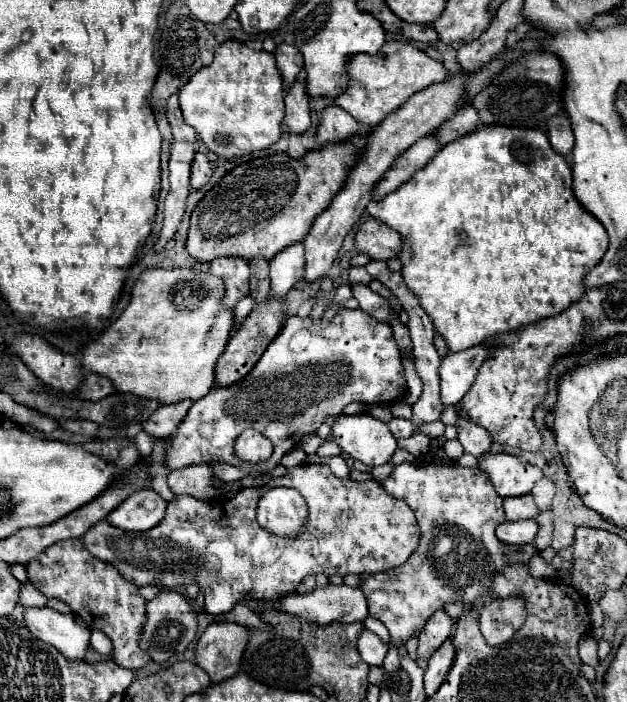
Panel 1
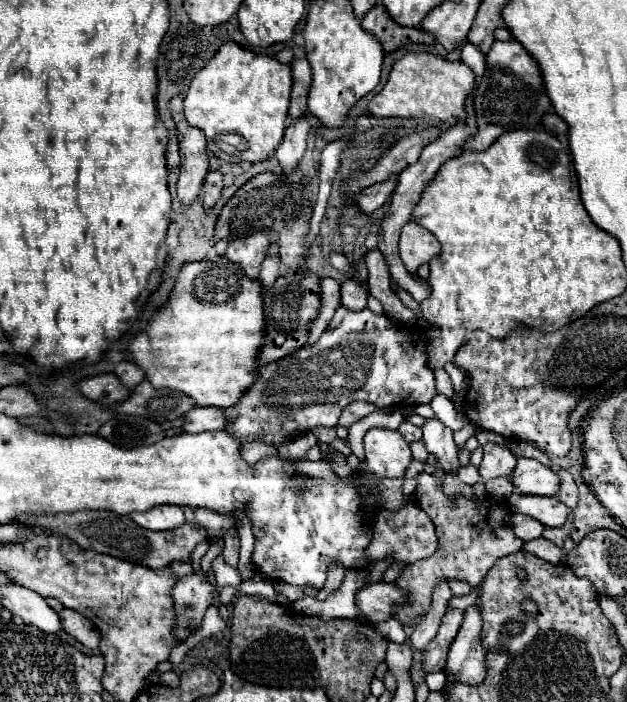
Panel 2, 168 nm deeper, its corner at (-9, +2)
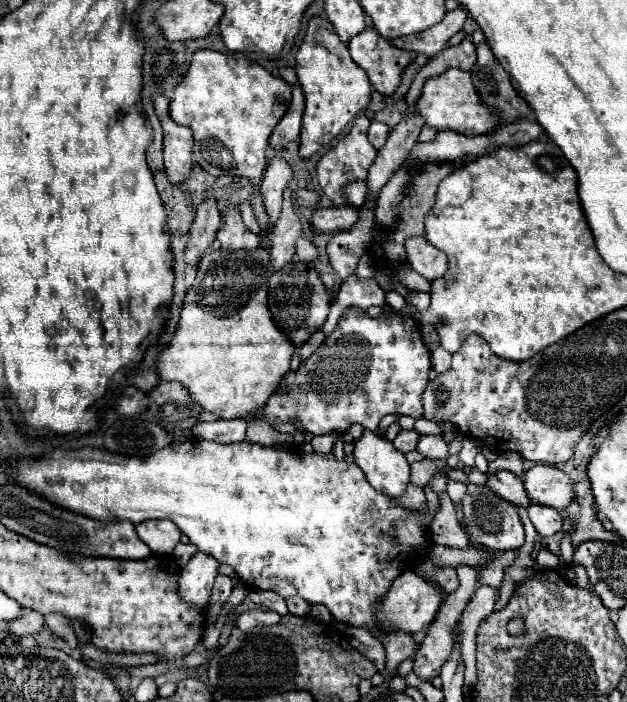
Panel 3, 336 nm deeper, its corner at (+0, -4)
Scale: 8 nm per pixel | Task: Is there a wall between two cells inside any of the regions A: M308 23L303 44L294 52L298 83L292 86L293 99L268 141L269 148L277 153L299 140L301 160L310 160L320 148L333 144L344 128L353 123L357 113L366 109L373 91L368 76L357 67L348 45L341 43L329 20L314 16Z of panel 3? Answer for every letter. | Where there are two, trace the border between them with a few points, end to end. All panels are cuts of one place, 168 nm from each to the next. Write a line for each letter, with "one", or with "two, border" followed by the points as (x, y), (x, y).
A: two, border (298, 83), (303, 94), (303, 118), (299, 130), (299, 139)

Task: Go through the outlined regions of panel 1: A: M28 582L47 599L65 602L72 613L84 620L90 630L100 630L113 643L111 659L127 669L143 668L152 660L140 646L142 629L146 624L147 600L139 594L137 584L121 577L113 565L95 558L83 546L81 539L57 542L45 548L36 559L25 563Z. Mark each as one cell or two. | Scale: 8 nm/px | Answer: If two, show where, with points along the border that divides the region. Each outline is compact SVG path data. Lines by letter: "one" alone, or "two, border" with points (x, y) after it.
A: one

